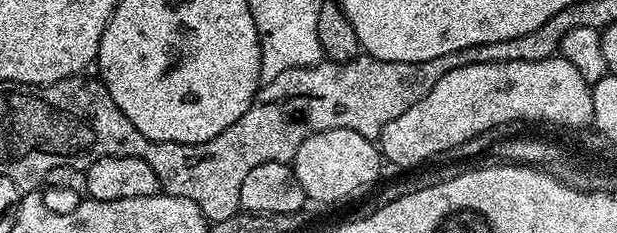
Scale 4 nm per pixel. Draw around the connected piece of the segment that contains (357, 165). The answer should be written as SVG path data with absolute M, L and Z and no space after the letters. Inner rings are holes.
M331 129L307 137L298 147L296 157L290 164L296 173L298 183L302 183L302 191L309 202L317 201L320 205L340 205L343 201L352 201L355 197L362 196L379 179L382 154L373 138L363 137L358 135L358 131L349 129Z

